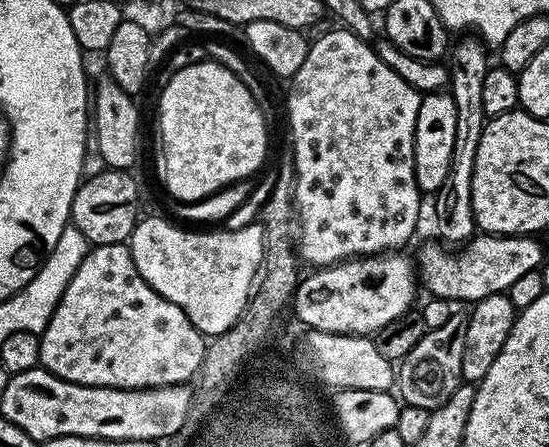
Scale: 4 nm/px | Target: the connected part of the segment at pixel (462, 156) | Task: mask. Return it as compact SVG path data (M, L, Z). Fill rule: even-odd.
M465 35L462 41L454 40L451 45L453 65L449 69L448 92L455 99L455 151L451 155L451 171L447 171L447 179L443 179L443 187L435 194L437 200L437 233L442 242L464 243L474 236L475 222L471 207L471 179L475 171L475 155L479 151L479 139L483 139L483 131L487 114L483 111L483 79L487 79L487 71L491 68L490 50L484 41L476 35Z

